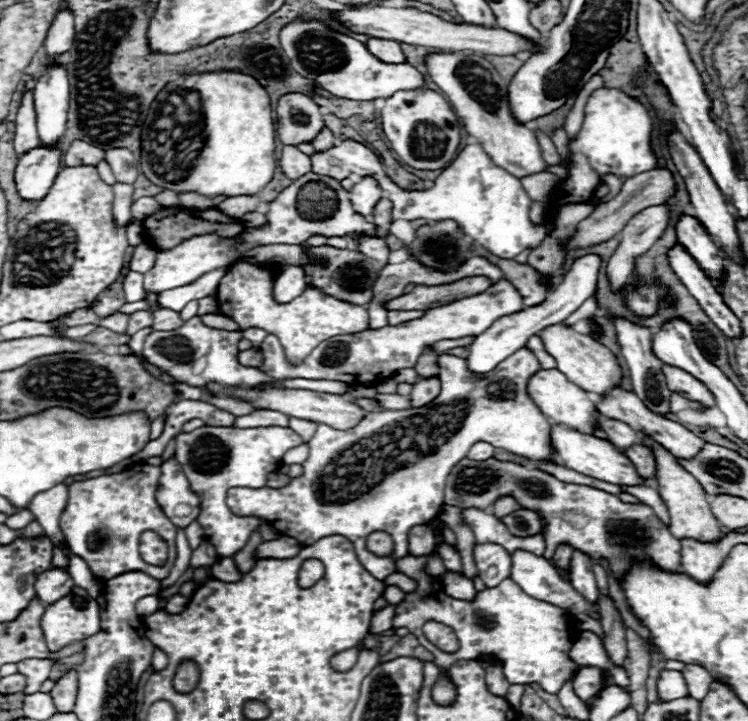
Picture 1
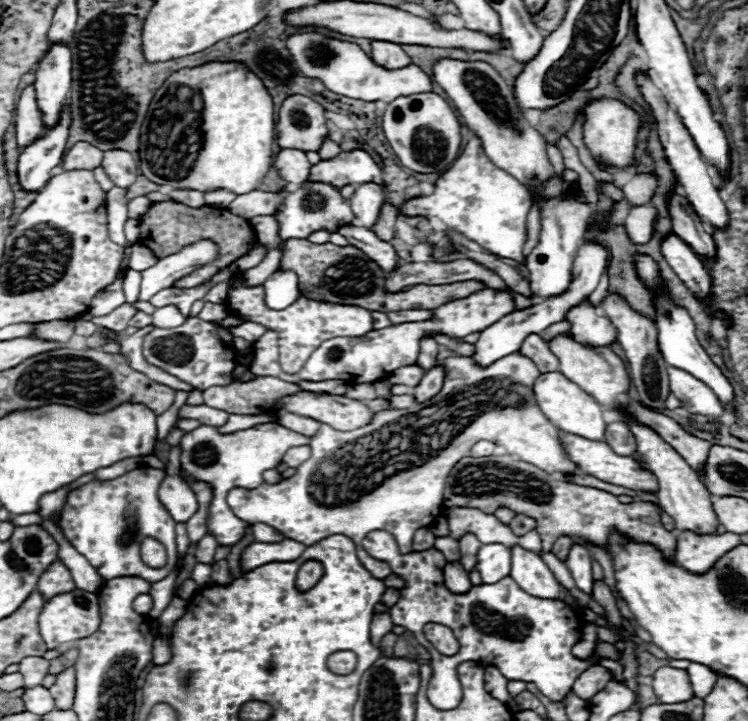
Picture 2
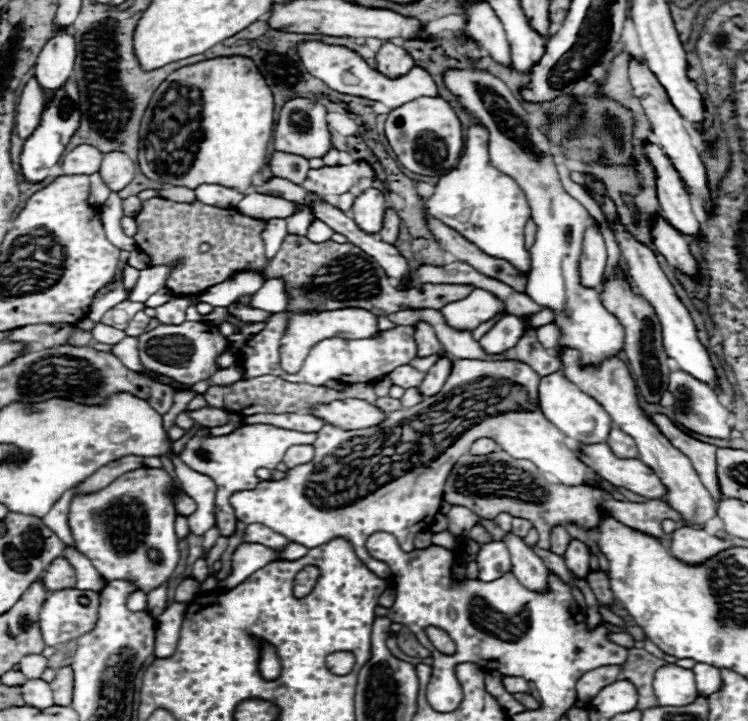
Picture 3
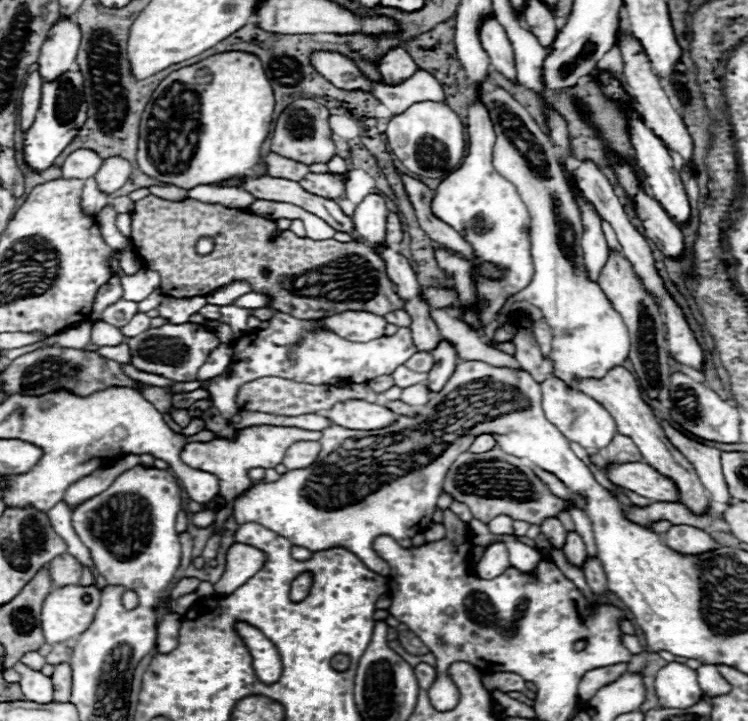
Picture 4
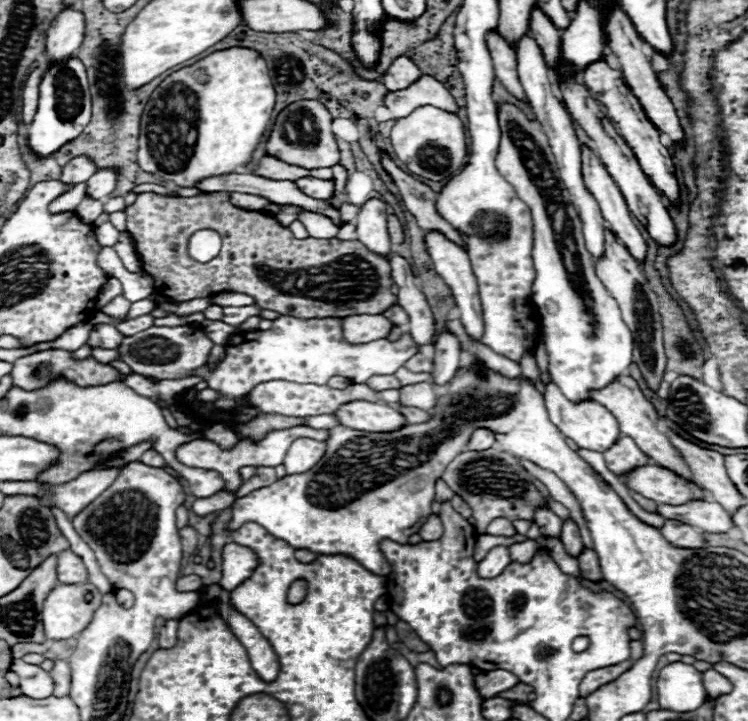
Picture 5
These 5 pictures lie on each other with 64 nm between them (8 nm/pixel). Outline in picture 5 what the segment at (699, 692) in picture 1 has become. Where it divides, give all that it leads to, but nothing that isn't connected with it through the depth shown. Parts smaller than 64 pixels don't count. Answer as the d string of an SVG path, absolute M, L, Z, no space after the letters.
M716 670L702 672L702 680L704 680L706 692L710 698L718 698L718 696L728 694L732 690L732 684L728 680L724 680L724 676L720 676Z

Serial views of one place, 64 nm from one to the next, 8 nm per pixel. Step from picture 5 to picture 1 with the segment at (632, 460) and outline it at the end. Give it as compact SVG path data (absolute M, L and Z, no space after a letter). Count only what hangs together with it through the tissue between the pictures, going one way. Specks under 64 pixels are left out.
M606 420L606 422L602 422L602 428L604 428L610 444L618 452L624 452L626 448L630 448L632 444L638 442L638 434L632 428L628 428L628 424L624 424L620 420Z

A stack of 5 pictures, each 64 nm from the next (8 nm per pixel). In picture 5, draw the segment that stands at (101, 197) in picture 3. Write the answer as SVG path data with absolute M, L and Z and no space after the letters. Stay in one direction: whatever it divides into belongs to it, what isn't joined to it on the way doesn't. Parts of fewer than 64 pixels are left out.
M88 196L82 200L82 204L76 208L76 214L82 222L94 224L94 220L102 214L102 200L90 200Z

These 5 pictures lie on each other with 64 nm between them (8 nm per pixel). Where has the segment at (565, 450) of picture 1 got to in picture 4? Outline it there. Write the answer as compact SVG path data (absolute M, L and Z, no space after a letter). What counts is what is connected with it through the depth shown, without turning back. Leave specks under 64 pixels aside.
M644 462L610 466L608 478L626 490L650 498L652 502L678 502L680 498L678 486Z

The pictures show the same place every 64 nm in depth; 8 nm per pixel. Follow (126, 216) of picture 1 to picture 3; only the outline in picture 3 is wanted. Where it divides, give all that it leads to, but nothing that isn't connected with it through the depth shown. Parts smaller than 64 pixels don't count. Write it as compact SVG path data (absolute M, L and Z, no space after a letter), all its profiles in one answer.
M112 192L110 198L104 202L104 206L100 208L100 212L102 212L102 226L104 226L104 234L108 242L112 242L120 250L128 250L128 252L134 250L136 244L128 242L128 236L120 228L120 218L124 216L120 196Z

